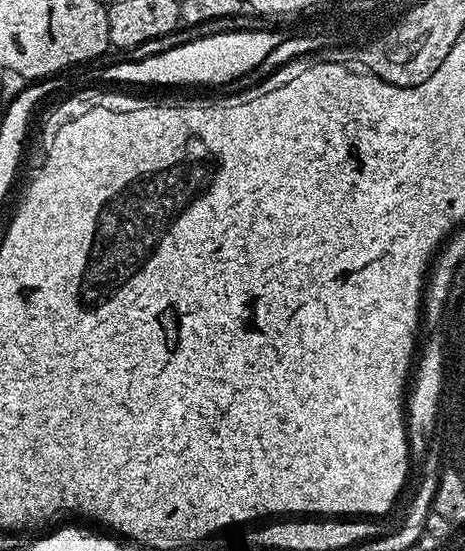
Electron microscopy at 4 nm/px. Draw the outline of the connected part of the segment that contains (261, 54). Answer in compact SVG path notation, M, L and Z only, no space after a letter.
M265 29L213 33L175 45L137 61L123 61L97 69L93 77L97 81L117 81L139 85L212 85L212 87L218 87L255 70L257 65L263 62L263 59L286 38L284 32Z

